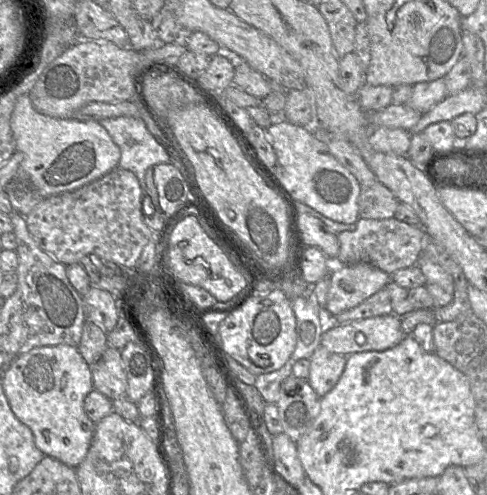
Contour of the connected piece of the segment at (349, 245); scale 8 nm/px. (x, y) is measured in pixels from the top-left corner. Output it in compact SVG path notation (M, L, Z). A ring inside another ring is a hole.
M395 217L386 219L358 218L354 231L342 231L337 234L339 253L333 264L372 264L392 275L401 268L417 264L421 251L431 240L421 226L413 226Z

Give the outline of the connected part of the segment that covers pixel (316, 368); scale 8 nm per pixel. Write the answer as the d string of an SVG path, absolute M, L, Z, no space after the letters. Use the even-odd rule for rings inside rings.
M319 345L310 357L308 383L321 398L340 379L346 366L347 356L333 353Z

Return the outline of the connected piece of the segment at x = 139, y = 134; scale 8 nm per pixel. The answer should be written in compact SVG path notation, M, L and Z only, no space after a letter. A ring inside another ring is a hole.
M122 116L98 122L119 147L118 167L133 172L142 193L147 193L146 170L160 163L170 163L167 150L155 139L139 117Z

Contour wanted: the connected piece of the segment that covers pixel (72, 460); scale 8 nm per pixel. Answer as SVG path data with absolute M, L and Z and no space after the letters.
M60 344L36 347L15 357L3 377L3 391L15 416L33 433L36 447L45 455L59 460L69 467L77 468L90 448L95 423L84 411L84 399L94 389L92 369L78 349Z

